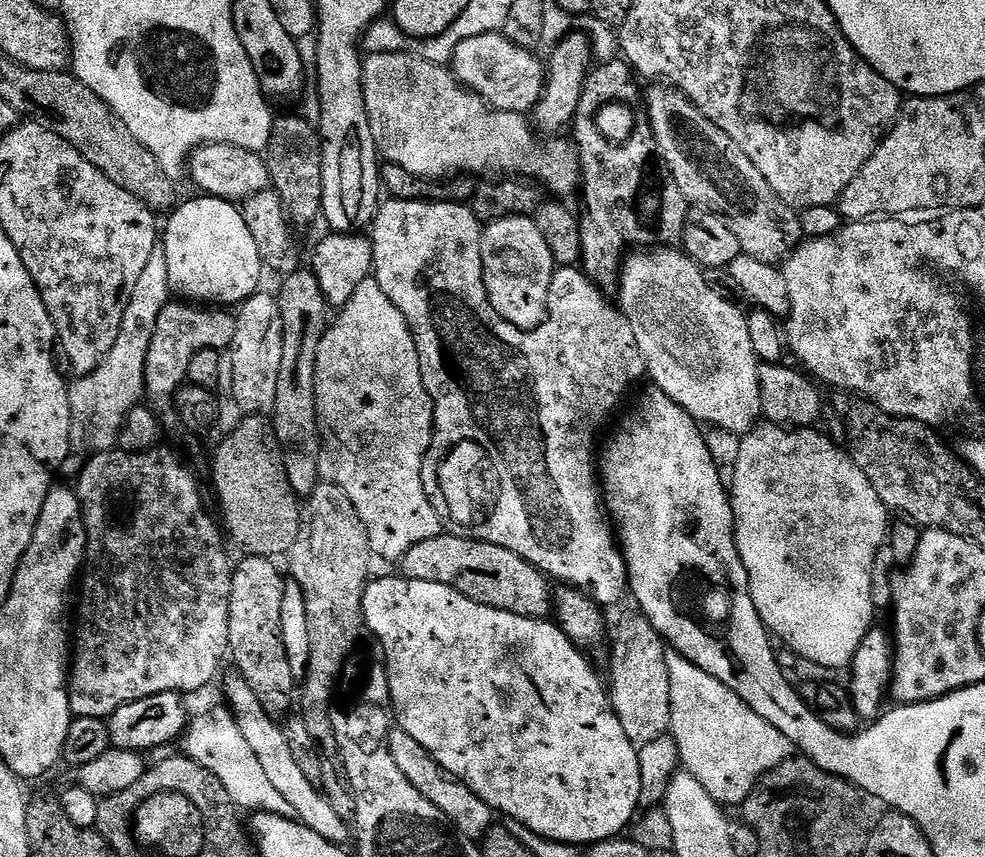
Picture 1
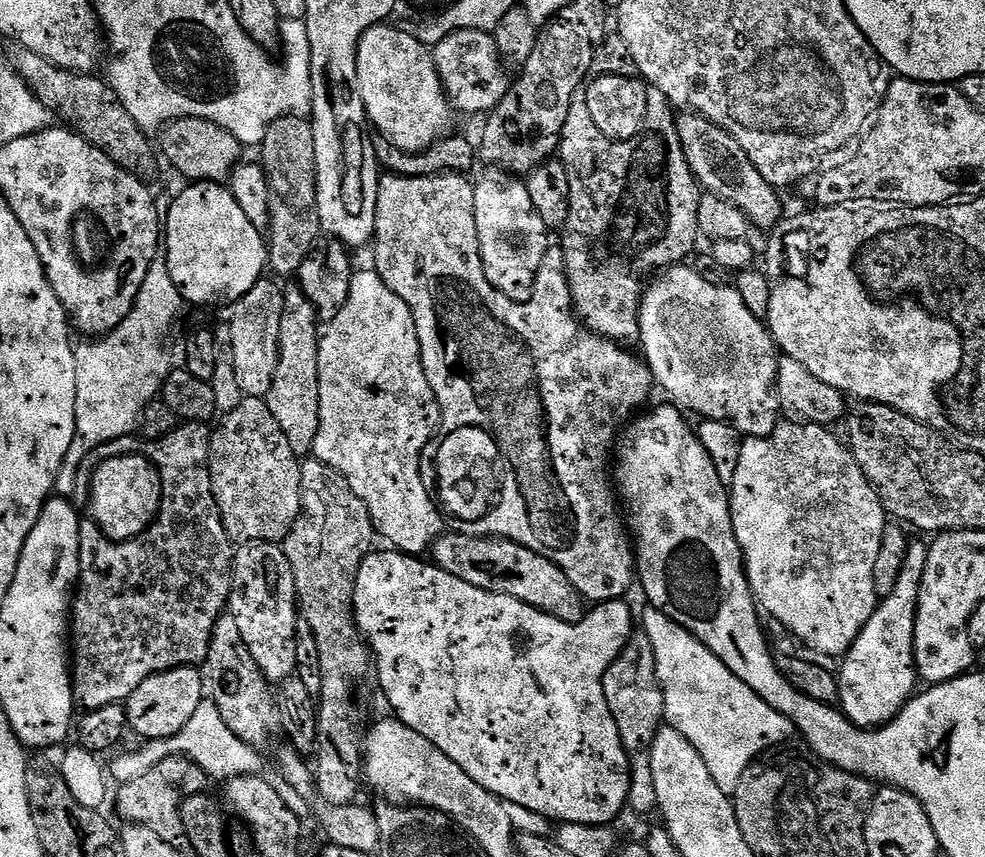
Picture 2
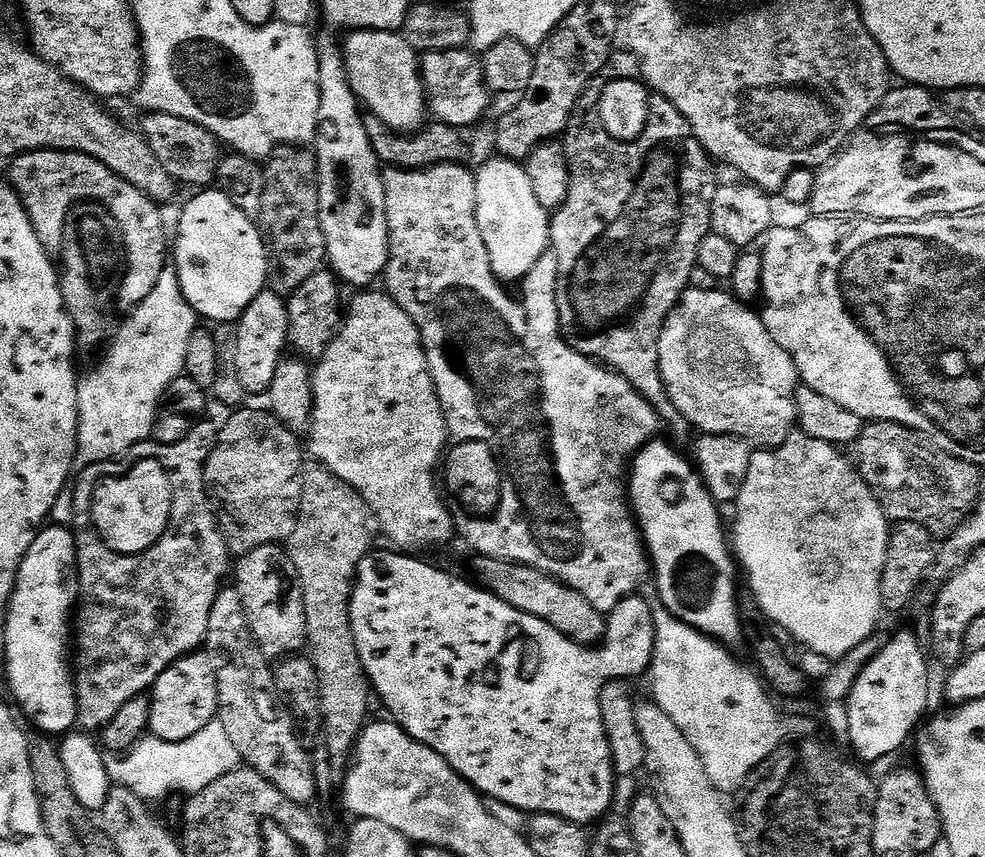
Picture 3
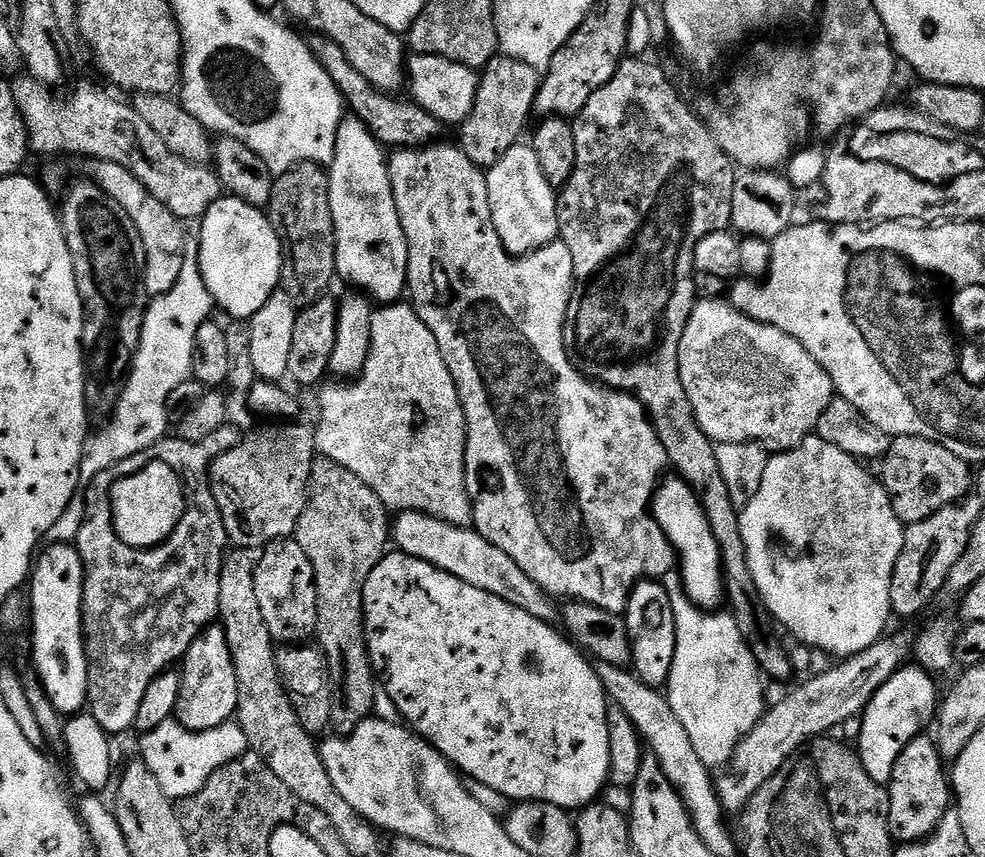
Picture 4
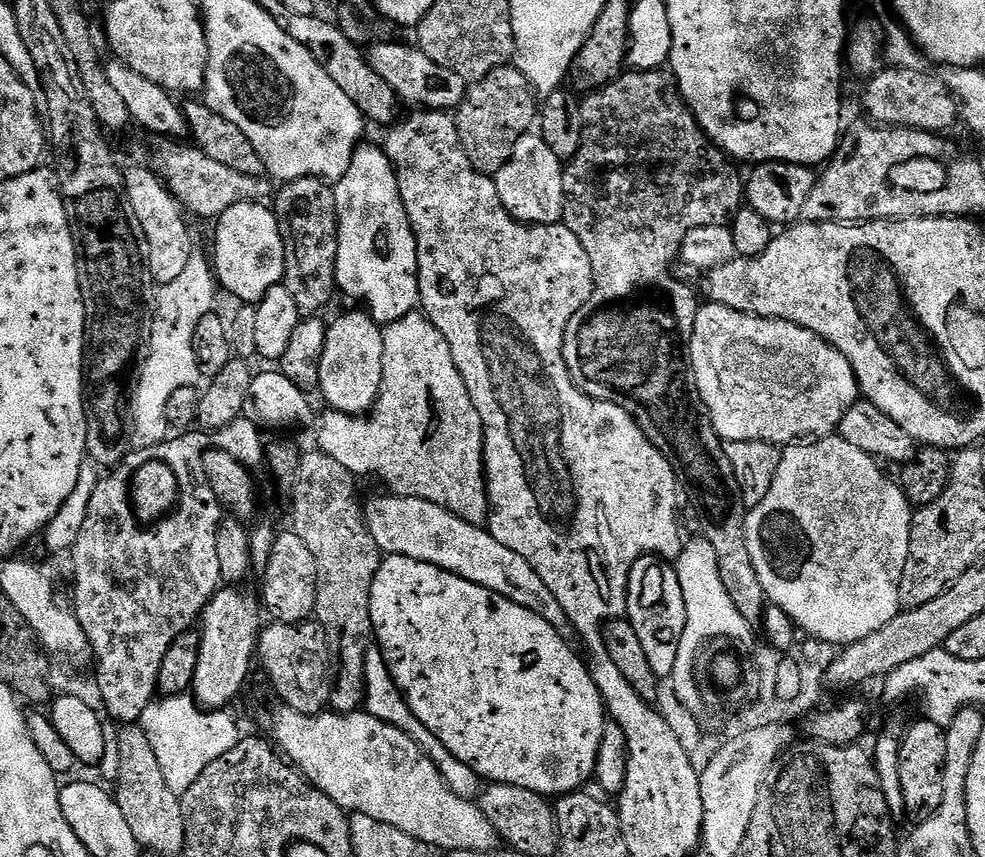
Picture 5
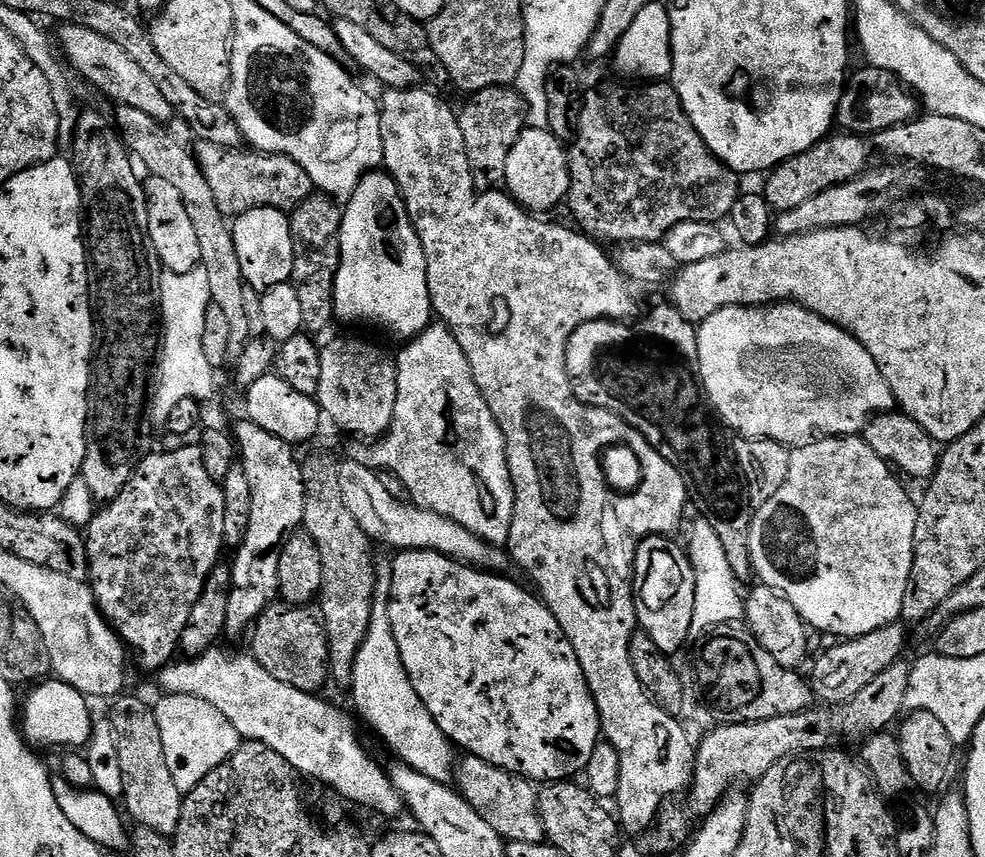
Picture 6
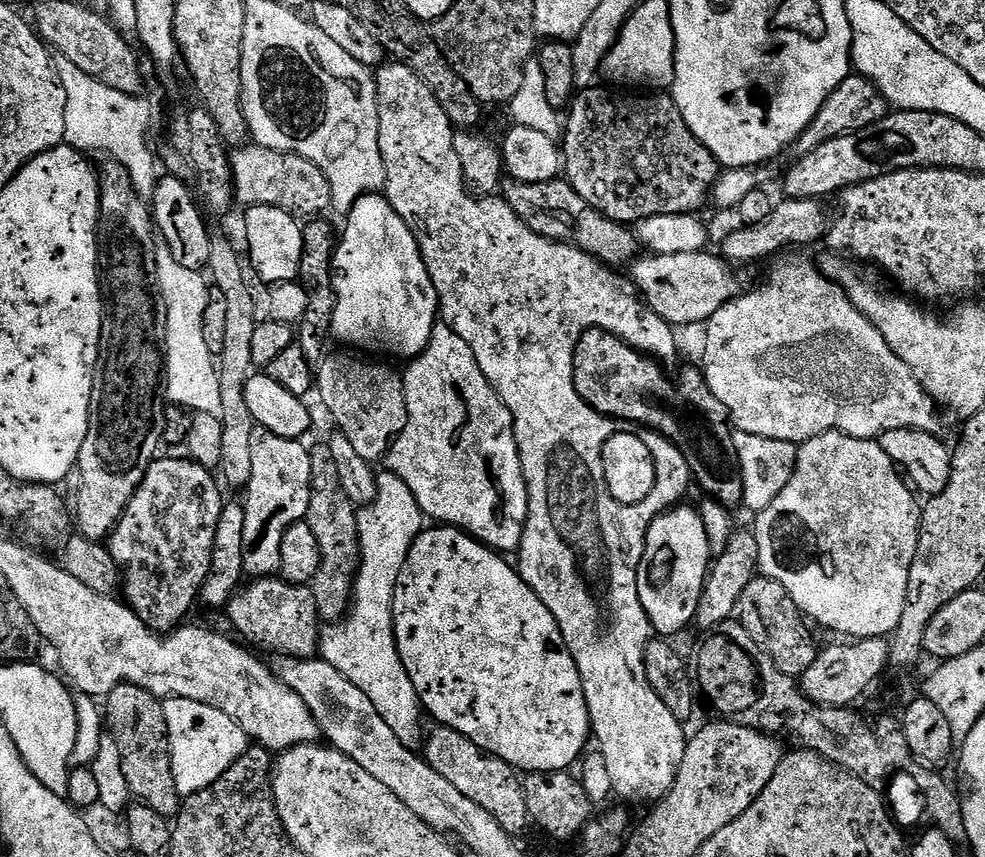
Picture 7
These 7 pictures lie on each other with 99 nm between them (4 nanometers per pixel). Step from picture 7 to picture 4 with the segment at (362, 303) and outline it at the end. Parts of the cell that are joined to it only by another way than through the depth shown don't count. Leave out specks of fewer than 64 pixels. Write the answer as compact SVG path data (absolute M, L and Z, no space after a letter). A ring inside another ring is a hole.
M345 115L338 126L334 158L328 173L330 210L336 231L336 275L342 281L353 284L353 289L367 294L377 305L395 304L405 295L408 287L408 243L398 218L398 206L394 202L394 190L388 173L388 156L384 145L379 144L359 118Z

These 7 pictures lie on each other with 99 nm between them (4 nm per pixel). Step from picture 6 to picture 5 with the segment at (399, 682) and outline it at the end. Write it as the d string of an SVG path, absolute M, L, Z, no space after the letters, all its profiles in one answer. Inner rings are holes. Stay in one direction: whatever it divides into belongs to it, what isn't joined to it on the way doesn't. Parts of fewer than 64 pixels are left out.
M369 647L364 654L363 681L363 703L366 705L367 712L374 718L378 718L382 722L386 722L390 726L394 726L406 733L430 757L434 762L434 766L438 766L442 778L450 786L450 790L454 790L454 794L458 794L467 800L475 801L482 791L480 777L476 775L474 770L470 770L470 766L466 766L466 762L458 762L458 758L454 758L454 754L450 754L450 750L446 750L446 746L442 746L438 742L438 738L434 738L434 734L430 734L430 730L426 730L426 726L422 726L422 722L418 722L418 718L414 718L410 706L404 700L404 696L400 693L400 688L390 674L388 663L384 661L384 655L380 653L379 647Z

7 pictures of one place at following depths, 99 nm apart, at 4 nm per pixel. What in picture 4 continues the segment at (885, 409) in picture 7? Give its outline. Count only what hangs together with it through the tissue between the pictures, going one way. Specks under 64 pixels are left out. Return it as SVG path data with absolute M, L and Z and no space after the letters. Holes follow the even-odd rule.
M701 299L693 308L680 339L678 366L700 428L716 444L751 440L767 442L776 450L796 448L805 436L816 432L816 423L824 419L831 405L828 403L834 400L832 379L810 358L802 342L774 326L752 320L723 299Z

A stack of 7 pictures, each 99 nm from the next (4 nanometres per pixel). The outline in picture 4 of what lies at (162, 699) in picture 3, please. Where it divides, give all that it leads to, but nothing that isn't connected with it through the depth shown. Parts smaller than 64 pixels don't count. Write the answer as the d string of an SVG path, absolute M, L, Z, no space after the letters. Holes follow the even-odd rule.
M209 627L199 636L188 648L182 667L184 677L178 680L180 697L177 698L174 713L178 723L191 732L205 732L229 723L236 716L238 680L223 627Z

